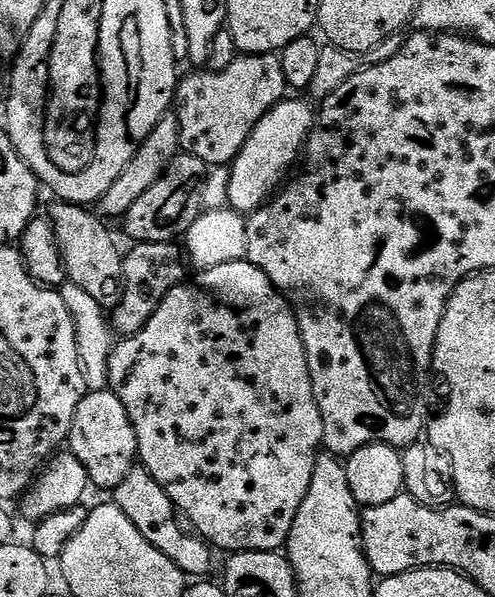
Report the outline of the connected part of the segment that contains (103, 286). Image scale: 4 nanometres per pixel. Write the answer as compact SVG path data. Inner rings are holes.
M78 204L56 205L54 216L52 215L54 237L58 240L58 250L62 254L65 275L73 283L91 292L93 296L114 298L122 290L124 252L123 249L118 249L113 234L101 224L103 221L93 211L91 212Z

